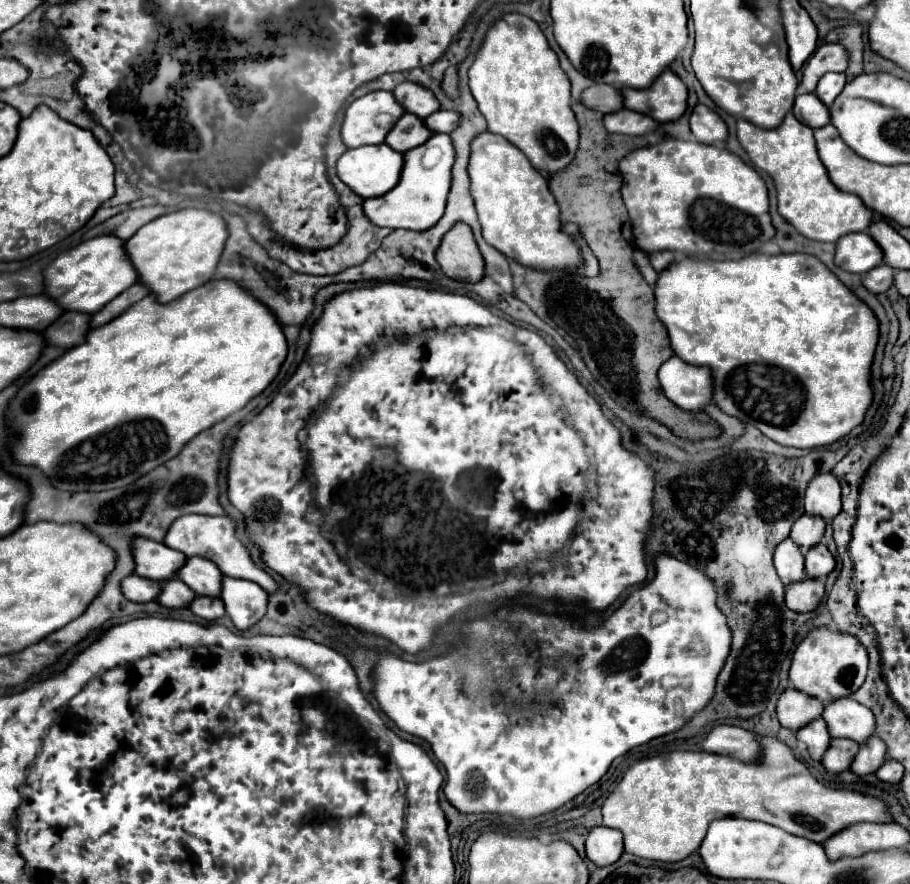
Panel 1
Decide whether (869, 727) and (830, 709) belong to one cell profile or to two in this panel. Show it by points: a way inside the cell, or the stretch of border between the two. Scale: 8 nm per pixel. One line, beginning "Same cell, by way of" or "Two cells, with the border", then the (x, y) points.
Same cell, by way of (859, 716)

